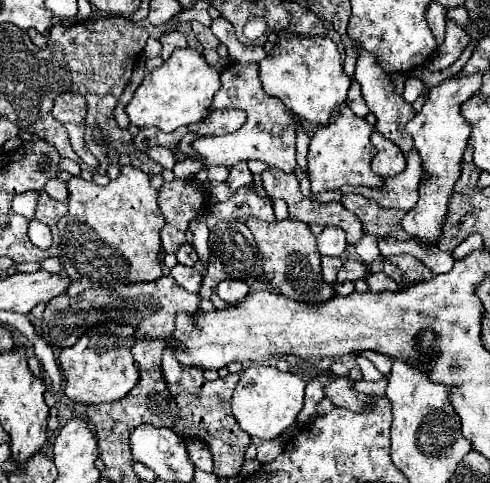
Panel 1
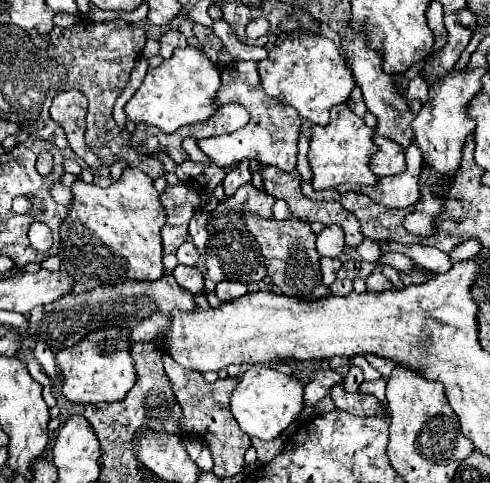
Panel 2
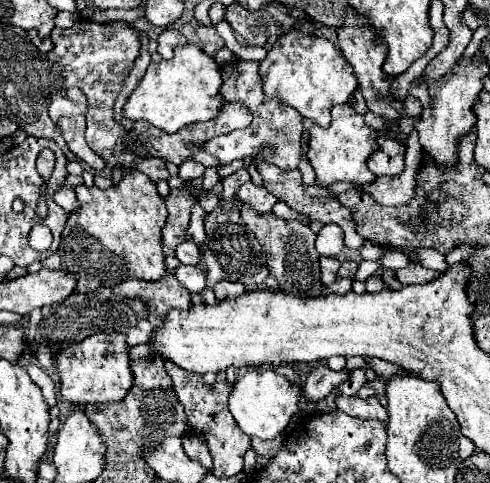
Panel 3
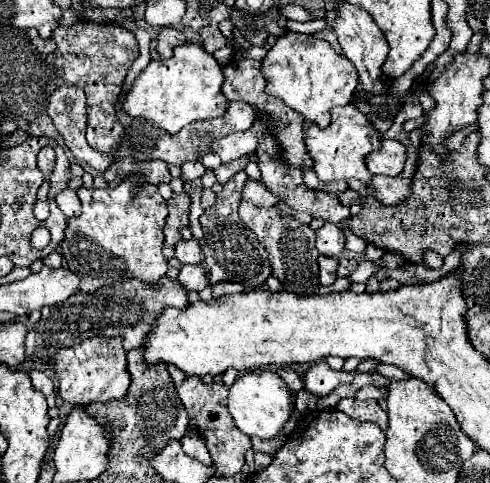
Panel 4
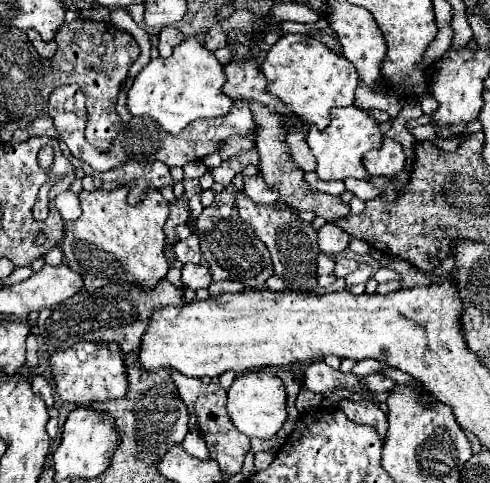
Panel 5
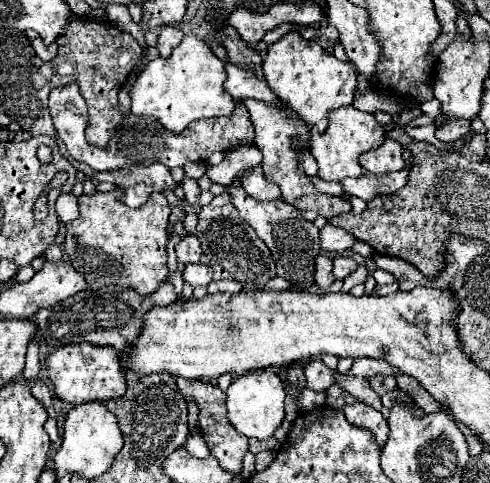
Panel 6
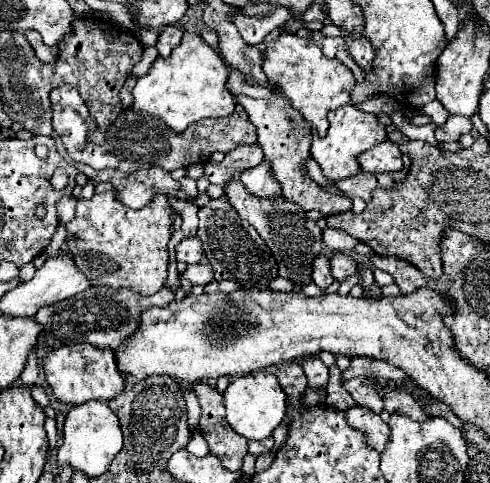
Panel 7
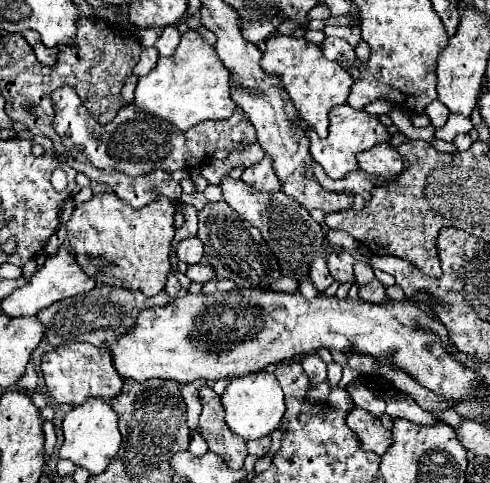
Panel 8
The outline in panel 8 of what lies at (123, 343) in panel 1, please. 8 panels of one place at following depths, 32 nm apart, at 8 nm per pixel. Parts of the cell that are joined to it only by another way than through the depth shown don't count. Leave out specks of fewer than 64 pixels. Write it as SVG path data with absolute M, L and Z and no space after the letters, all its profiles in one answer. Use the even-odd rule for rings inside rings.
M84 342L64 344L44 354L42 372L44 372L48 392L56 398L56 402L70 404L70 406L84 404L88 398L100 398L108 402L120 394L120 386L124 384L124 378L116 372L112 364L112 356L108 348L96 348Z

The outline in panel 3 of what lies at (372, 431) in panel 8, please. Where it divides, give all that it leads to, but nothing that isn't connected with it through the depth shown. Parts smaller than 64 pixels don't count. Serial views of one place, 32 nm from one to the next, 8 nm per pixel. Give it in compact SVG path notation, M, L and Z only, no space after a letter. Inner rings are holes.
M336 394L336 406L338 410L356 416L356 418L378 418L382 422L388 422L388 412L386 408L378 402L378 398L360 398L360 396L342 396Z

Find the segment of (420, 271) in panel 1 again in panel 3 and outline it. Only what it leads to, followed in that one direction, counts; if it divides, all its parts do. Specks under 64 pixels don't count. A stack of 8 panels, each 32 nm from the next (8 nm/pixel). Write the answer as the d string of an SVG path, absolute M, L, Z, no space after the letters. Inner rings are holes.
M392 250L392 252L384 252L384 256L378 260L378 264L392 268L392 270L398 270L398 268L406 268L410 264L410 260L406 254Z

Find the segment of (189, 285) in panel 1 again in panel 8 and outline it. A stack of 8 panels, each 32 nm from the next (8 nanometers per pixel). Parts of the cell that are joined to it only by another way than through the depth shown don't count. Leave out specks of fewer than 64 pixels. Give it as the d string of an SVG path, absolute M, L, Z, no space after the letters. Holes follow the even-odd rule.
M196 264L196 266L188 266L186 276L188 276L192 282L204 284L204 282L208 282L208 280L214 280L214 268L212 268L210 264Z

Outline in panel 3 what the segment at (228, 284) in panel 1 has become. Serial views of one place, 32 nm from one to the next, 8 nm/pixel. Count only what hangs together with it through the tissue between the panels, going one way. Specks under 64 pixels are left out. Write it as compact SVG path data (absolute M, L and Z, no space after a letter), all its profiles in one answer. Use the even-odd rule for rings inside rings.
M224 280L224 282L220 282L220 284L214 286L214 294L216 294L218 300L228 298L228 296L240 296L244 292L246 292L244 284L236 284L236 282L228 282L228 280Z

